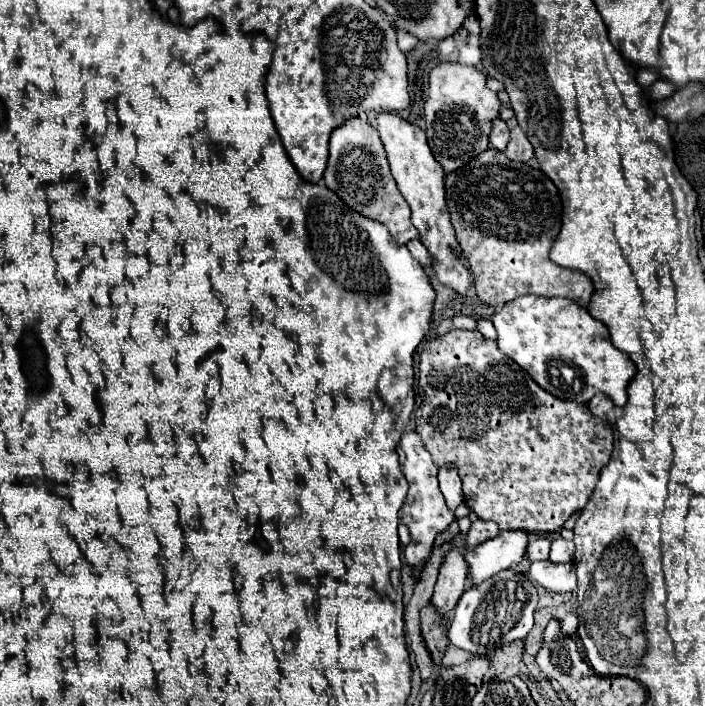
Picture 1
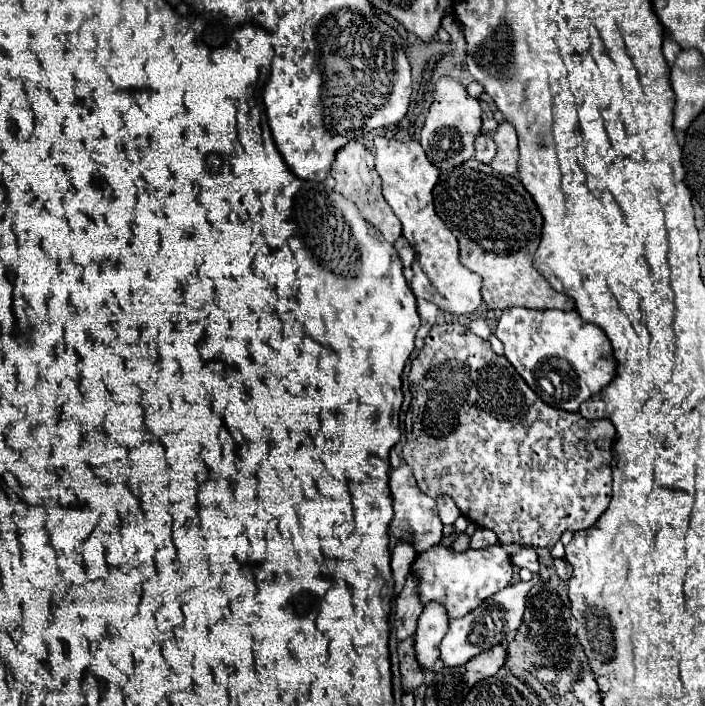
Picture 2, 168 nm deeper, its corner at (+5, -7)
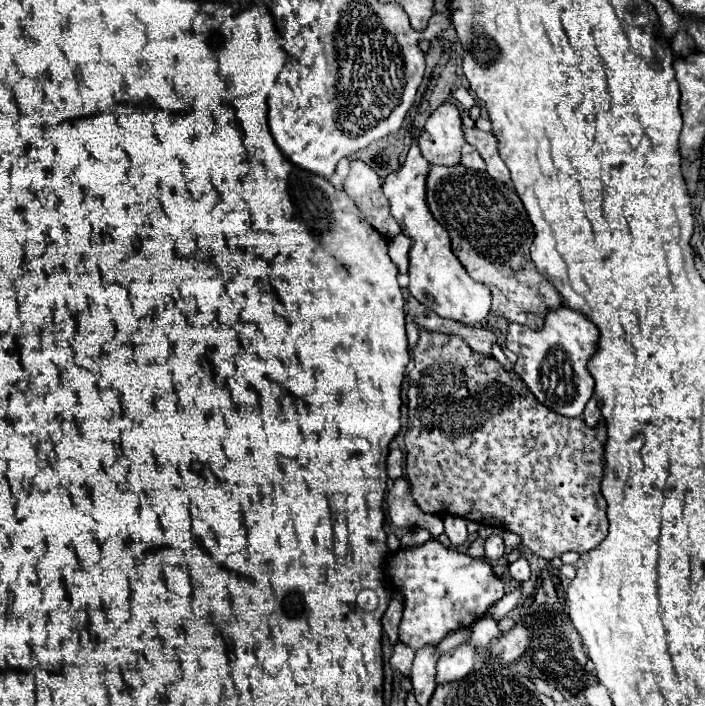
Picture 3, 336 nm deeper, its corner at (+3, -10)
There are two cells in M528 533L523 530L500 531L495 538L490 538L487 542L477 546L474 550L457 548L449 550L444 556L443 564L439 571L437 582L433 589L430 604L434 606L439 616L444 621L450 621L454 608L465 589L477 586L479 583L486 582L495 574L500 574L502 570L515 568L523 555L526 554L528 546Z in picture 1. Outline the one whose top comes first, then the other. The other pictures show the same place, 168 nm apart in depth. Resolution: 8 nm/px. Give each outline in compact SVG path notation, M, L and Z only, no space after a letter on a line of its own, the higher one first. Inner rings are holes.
M523 530L500 531L474 550L466 549L469 586L477 586L502 570L515 568L526 554L528 541L528 533Z
M464 548L449 550L444 556L430 604L444 621L450 621L454 608L465 589L469 587L468 566Z

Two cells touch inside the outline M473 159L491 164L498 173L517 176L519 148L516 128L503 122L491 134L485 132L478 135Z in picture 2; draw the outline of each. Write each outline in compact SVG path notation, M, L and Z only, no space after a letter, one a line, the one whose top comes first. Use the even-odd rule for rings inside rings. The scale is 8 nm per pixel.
M508 122L499 123L497 129L491 133L496 143L496 157L491 166L498 173L517 176L519 148L516 128Z
M485 132L476 137L474 160L491 164L492 160L496 157L496 152L496 143L492 139L491 134Z

